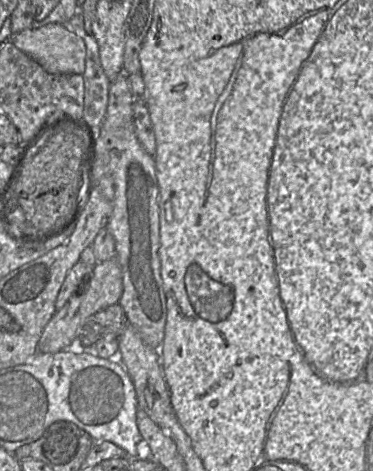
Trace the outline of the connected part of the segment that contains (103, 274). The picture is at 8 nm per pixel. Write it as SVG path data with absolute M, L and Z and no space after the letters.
M116 257L97 262L81 291L78 294L73 294L66 304L53 314L44 327L37 345L38 352L57 353L73 348L77 344L77 337L86 320L101 309L119 304L122 292L122 271Z

